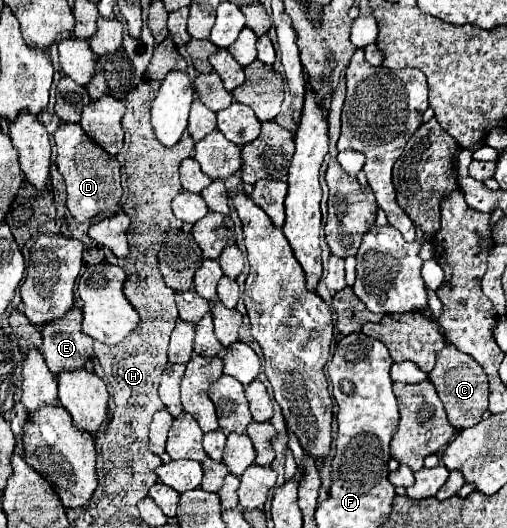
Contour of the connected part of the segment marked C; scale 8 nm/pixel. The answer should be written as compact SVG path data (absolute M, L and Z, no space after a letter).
M454 345L444 347L438 353L434 369L430 371L430 381L434 383L438 397L442 399L442 403L446 407L448 421L456 429L472 427L482 419L482 413L488 409L488 377L484 373L484 369L478 365L478 361L474 361L470 355L462 353Z

